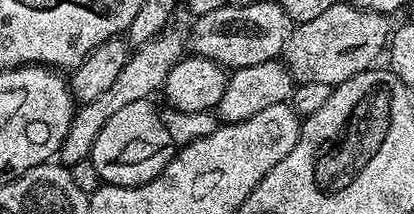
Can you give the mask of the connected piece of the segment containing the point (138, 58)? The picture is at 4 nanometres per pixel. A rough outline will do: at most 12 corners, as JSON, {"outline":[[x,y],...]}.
{"outline":[[170,24],[130,53],[95,100],[76,107],[59,151],[89,157],[103,124],[134,100],[152,99],[186,53]]}

